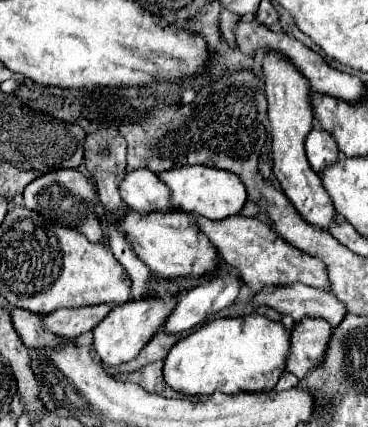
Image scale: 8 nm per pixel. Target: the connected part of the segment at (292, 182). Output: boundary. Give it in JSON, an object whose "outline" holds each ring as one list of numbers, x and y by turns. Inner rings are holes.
{"outline":[[265,53,263,75,273,135,273,173,287,199,299,211,299,215,319,229,329,229,335,223,337,211,333,207,331,197,321,185,321,177,309,167,309,161,305,159,305,137,313,127,313,111,309,99,311,87,287,59,275,53]]}

